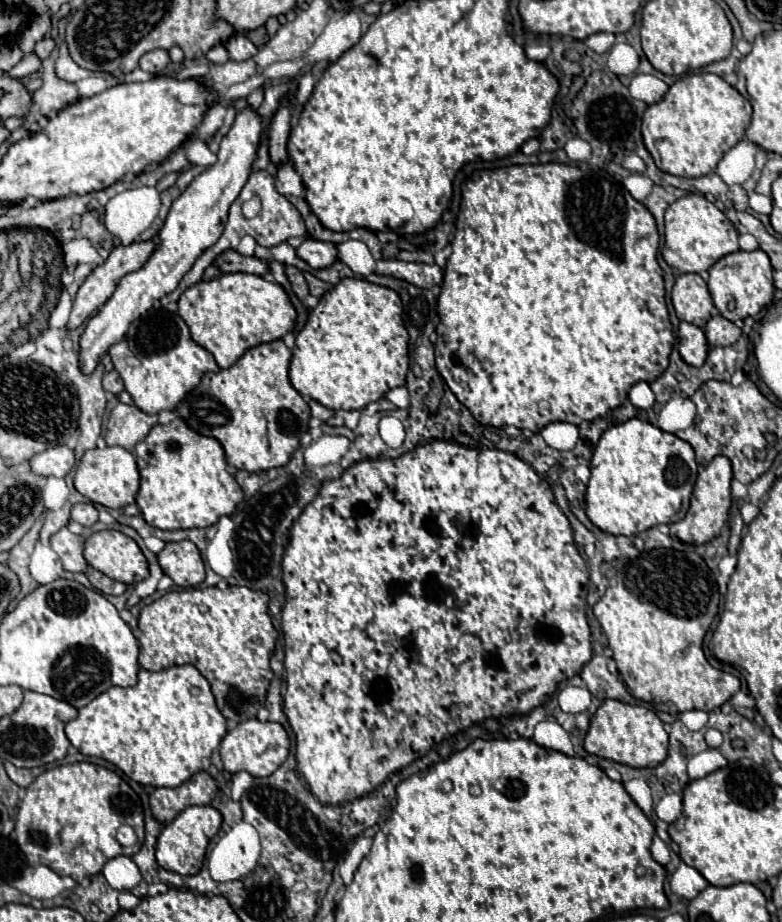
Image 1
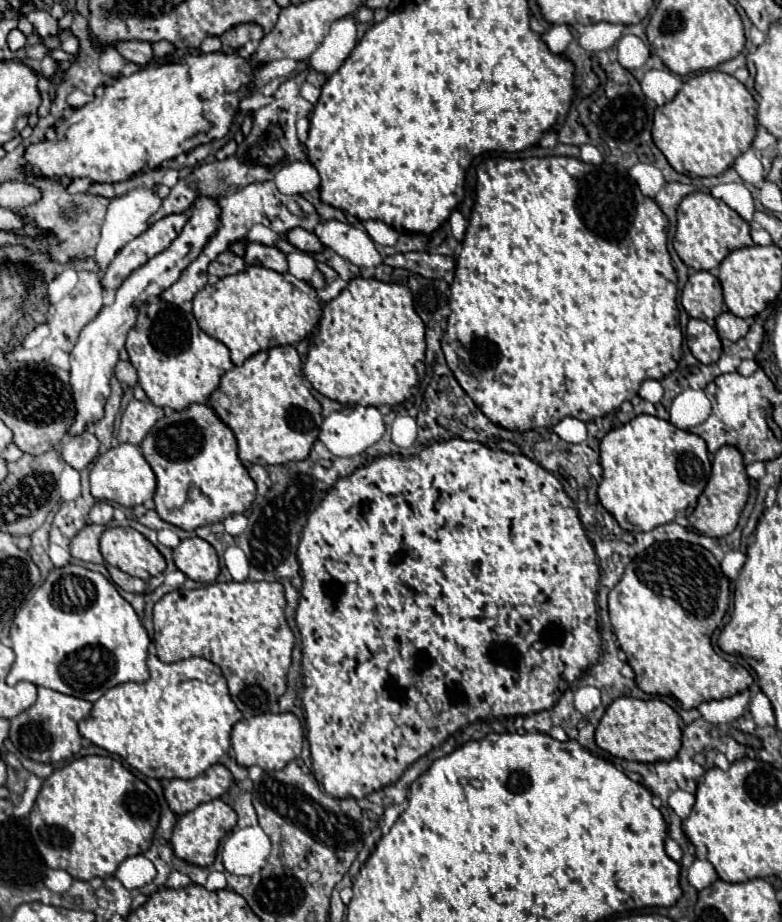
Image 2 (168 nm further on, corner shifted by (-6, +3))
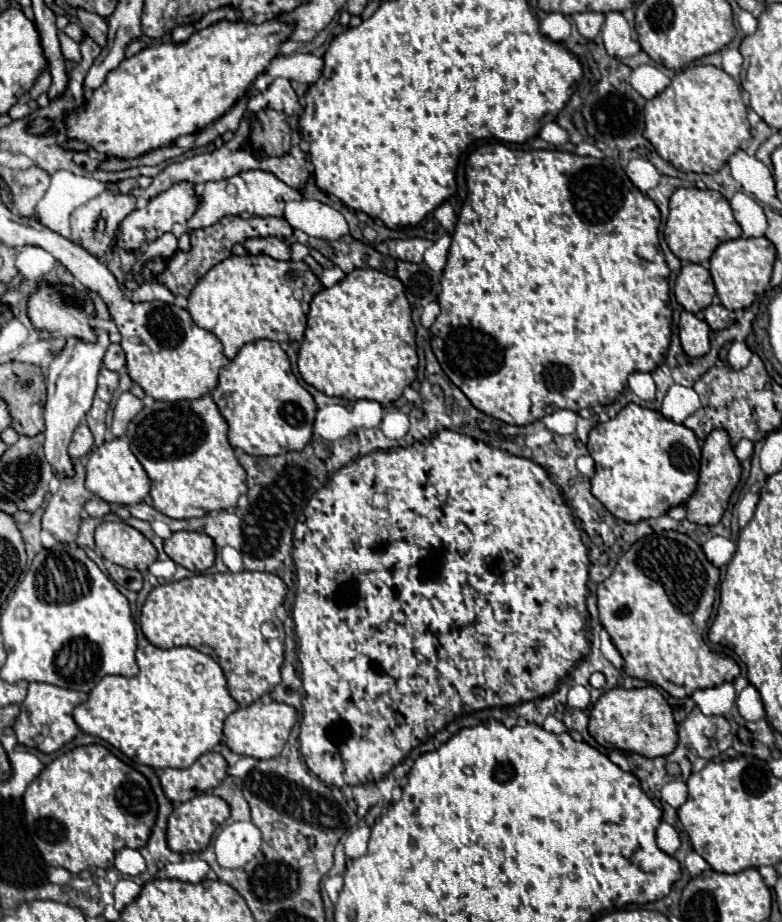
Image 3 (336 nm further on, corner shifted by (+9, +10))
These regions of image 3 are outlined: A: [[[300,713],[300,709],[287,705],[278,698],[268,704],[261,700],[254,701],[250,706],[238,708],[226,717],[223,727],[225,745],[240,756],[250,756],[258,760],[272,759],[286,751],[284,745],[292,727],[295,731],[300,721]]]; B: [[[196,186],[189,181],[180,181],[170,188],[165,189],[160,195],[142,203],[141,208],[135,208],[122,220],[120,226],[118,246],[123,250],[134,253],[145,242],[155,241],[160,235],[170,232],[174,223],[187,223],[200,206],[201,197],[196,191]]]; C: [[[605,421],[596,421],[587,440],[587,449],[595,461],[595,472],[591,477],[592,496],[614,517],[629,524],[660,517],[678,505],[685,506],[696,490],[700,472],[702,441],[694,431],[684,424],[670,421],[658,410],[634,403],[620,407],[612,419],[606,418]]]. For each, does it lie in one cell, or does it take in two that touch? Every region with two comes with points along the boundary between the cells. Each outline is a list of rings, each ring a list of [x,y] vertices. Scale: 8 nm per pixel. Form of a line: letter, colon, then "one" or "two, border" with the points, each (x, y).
A: one
B: one
C: one

